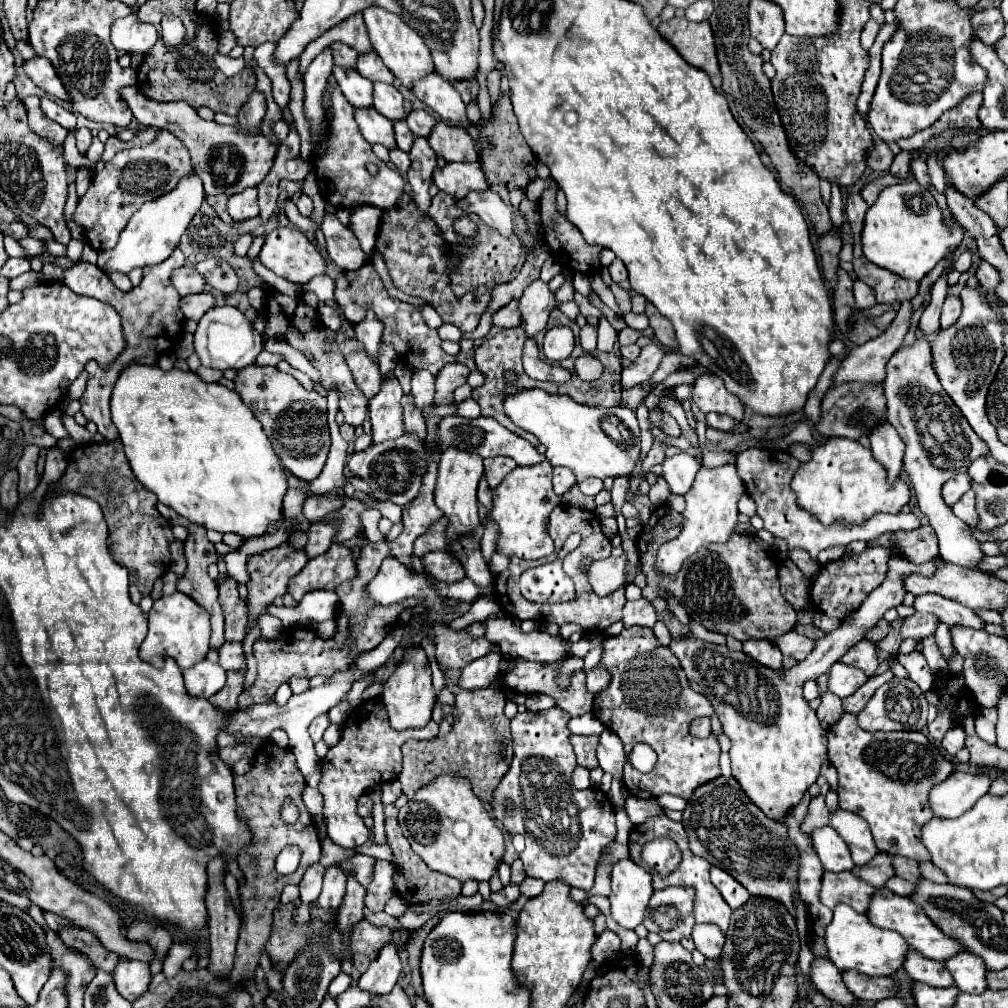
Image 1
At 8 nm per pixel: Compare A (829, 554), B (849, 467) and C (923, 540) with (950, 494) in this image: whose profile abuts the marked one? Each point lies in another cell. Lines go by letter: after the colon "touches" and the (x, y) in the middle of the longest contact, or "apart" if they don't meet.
A: apart
B: apart
C: apart

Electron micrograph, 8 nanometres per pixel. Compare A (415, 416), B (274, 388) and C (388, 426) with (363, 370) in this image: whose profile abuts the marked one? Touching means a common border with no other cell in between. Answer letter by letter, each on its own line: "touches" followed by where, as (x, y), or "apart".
A: apart
B: apart
C: touches (377, 391)

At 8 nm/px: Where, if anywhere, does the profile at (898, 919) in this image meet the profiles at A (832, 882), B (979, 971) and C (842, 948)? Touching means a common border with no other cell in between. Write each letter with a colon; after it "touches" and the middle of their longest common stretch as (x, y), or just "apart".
A: touches (870, 899)
B: touches (955, 955)
C: touches (888, 929)

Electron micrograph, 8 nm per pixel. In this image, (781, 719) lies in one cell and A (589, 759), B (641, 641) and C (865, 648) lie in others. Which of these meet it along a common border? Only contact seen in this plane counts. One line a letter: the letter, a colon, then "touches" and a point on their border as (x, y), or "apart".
A: apart
B: touches (696, 690)
C: touches (850, 648)

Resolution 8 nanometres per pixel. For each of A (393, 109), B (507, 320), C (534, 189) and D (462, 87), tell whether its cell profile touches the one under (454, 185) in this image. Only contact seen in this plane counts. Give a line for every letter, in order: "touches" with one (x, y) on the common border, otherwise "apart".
A: apart
B: apart
C: apart
D: apart

